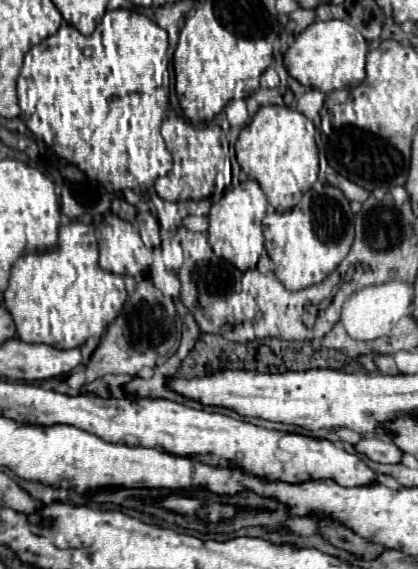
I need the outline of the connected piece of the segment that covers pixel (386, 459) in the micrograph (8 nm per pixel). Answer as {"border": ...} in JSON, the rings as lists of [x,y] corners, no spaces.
{"border":[[[374,437],[374,439],[362,439],[356,445],[358,453],[364,453],[376,463],[400,463],[402,461],[402,451],[392,443],[388,437]]]}

